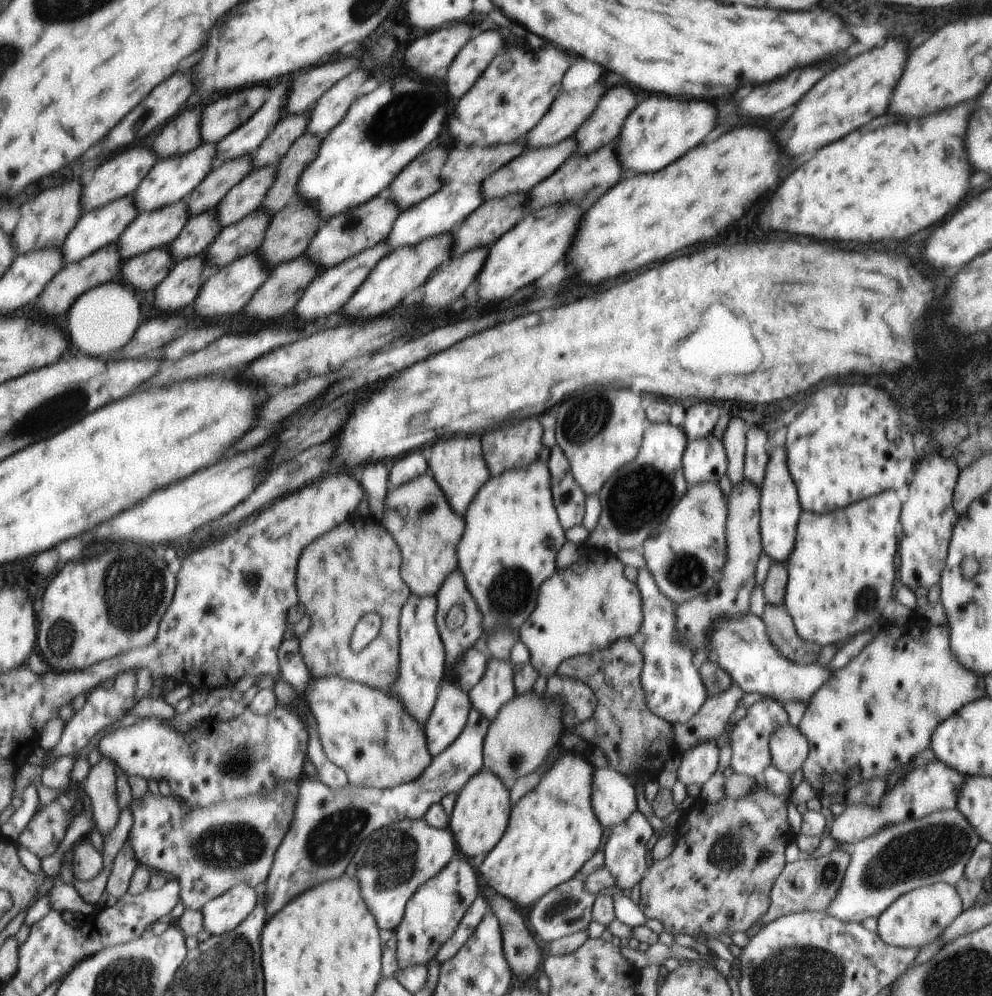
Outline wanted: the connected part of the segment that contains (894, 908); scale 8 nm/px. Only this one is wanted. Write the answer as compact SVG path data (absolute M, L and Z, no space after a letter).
M935 883L905 893L878 916L878 936L884 944L902 948L921 948L933 942L964 911L954 885Z

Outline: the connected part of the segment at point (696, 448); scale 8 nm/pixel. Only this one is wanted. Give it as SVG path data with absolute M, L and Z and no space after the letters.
M708 434L700 440L687 440L687 444L682 458L687 486L700 482L719 483L727 474L727 457L721 440Z

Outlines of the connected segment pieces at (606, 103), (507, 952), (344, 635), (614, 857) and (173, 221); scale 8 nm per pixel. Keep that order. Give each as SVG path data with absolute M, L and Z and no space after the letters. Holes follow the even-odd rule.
M614 86L600 100L598 108L588 116L588 120L573 135L578 142L576 154L586 156L602 146L614 144L626 116L636 108L638 98L626 86Z
M481 883L482 894L498 918L503 937L503 952L514 978L526 980L541 966L542 954L515 904Z
M358 514L358 520L347 519L330 534L324 534L322 538L314 540L300 554L296 568L297 596L298 603L304 605L305 617L310 618L310 630L299 637L298 650L310 673L315 674L317 678L343 677L389 693L399 673L399 619L402 608L411 594L400 576L400 568L401 554L398 544L380 522L367 515ZM368 613L380 615L382 628L377 638L359 654L355 654L350 648L350 638L356 623Z
M632 812L628 816L628 820L624 820L622 824L614 826L610 832L610 838L602 844L603 858L605 868L614 876L614 889L626 890L636 886L648 869L648 860L646 860L647 846L655 834L653 828L646 820L646 816L642 812Z
M187 198L151 212L140 212L116 242L122 262L150 250L165 249L177 239L189 220Z

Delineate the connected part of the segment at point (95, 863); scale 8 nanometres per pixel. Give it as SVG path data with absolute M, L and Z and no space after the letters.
M83 837L74 844L74 858L71 862L74 878L81 881L89 881L100 876L103 868L103 856L92 844L88 837Z

